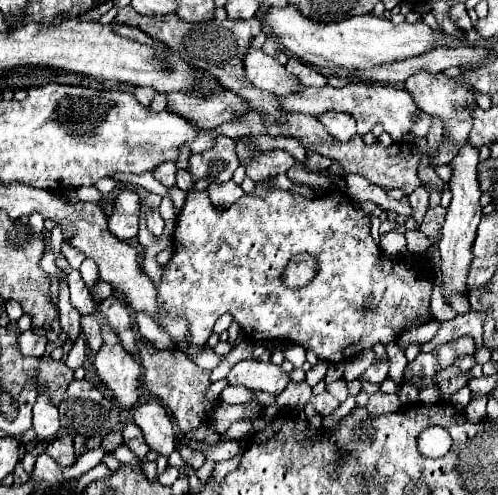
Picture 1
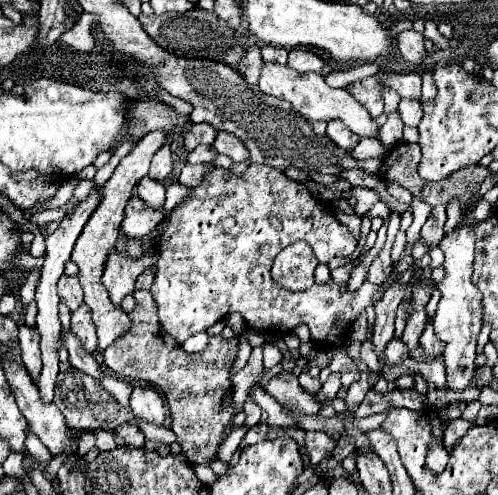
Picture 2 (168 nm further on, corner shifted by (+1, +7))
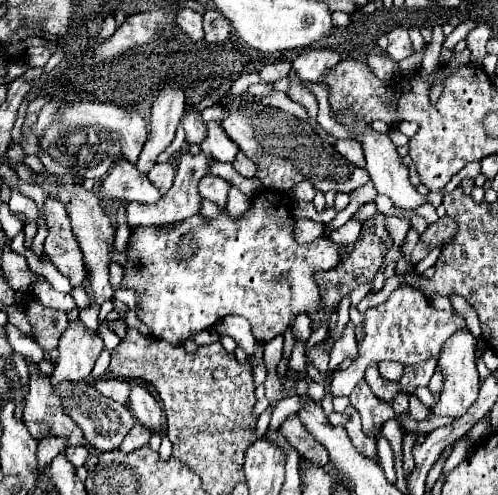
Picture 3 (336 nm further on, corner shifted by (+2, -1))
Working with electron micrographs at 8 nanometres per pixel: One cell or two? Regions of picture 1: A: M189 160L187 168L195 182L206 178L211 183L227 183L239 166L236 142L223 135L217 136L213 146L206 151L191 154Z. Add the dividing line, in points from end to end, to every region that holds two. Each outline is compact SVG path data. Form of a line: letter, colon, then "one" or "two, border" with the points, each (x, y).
A: one

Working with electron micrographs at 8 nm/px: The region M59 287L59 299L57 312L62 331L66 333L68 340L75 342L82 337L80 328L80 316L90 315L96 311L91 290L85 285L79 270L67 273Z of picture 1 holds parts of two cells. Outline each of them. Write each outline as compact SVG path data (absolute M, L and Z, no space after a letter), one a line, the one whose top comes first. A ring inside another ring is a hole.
M72 270L65 278L69 287L69 299L80 316L90 315L96 311L91 290L85 285L79 270Z
M63 280L59 287L59 299L57 302L57 312L59 315L62 331L66 333L68 340L75 342L79 337L82 337L80 328L80 313L74 309L69 299L69 287L66 280Z

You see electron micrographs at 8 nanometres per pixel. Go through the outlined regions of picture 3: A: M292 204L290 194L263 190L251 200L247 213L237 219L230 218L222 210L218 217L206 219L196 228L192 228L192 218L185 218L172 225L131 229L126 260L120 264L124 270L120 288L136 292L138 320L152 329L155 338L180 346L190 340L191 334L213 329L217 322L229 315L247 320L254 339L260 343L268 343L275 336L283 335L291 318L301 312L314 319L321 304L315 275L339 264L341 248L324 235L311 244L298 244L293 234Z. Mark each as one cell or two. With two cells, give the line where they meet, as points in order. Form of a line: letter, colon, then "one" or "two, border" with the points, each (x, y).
A: one

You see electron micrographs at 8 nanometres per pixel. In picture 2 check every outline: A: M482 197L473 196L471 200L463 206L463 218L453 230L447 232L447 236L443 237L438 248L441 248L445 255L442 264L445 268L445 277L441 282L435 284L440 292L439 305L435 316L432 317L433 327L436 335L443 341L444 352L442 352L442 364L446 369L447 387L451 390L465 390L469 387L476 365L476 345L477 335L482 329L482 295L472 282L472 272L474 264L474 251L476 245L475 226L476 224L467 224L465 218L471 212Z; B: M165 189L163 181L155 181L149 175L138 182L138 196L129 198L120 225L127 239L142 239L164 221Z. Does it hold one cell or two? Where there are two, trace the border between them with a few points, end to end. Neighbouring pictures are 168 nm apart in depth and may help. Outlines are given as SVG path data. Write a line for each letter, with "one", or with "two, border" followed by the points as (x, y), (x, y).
A: one
B: two, border (137, 196), (151, 208), (162, 209)

